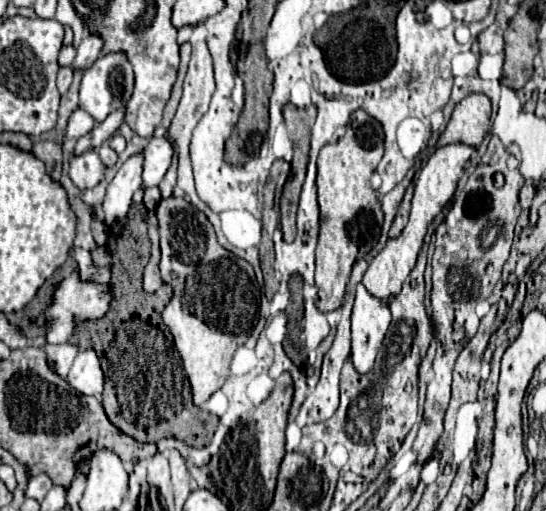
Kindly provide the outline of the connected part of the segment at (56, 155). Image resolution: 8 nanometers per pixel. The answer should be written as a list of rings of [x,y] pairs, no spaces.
[[[52,140],[36,142],[34,148],[32,148],[32,154],[46,164],[48,176],[58,182],[60,172],[62,172],[62,148],[60,148],[60,144],[56,144]]]

